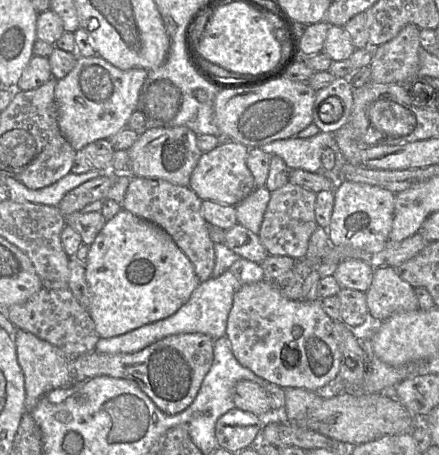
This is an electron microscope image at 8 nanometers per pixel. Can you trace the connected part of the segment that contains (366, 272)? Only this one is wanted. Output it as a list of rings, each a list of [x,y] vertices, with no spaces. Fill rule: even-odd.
[[[347,259],[338,264],[333,277],[341,288],[366,292],[372,283],[374,270],[362,260]]]

